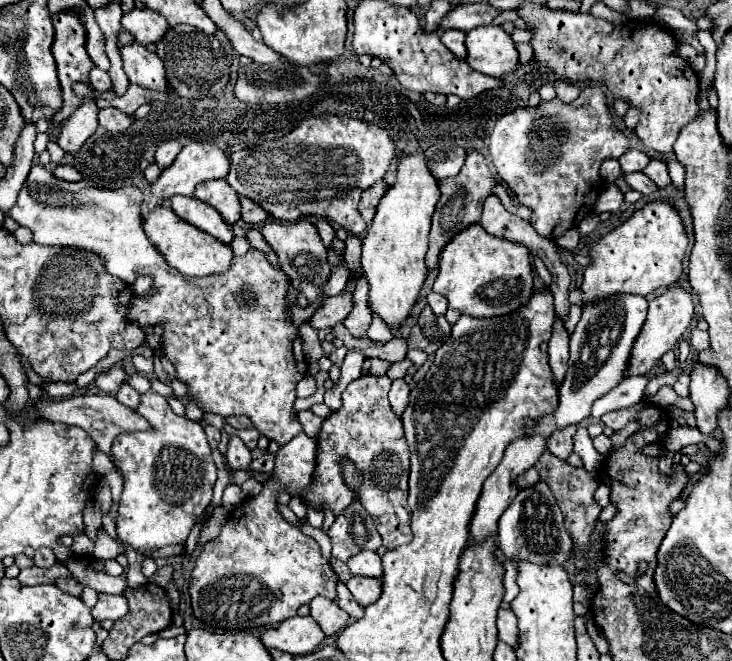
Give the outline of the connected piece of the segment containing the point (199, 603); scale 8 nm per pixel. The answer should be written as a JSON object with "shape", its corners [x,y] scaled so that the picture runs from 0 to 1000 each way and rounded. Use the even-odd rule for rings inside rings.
{"shape":[[[410,654],[393,672],[383,675],[377,684],[374,717],[369,726],[361,729],[361,738],[352,750],[339,753],[328,769],[322,769],[311,790],[306,793],[298,814],[279,823],[268,856],[262,862],[260,877],[260,905],[262,905],[262,926],[265,932],[290,953],[301,956],[328,956],[328,953],[347,953],[369,944],[383,944],[391,935],[404,932],[407,917],[421,914],[429,902],[459,905],[459,880],[462,871],[451,859],[451,850],[440,844],[437,826],[429,814],[413,808],[404,796],[396,796],[388,781],[380,775],[380,747],[407,747],[410,741],[421,738],[423,717],[432,702],[432,669]]]}

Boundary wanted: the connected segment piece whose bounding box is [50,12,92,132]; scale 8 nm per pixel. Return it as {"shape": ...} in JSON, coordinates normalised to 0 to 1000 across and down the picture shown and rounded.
{"shape":[[[85,18],[79,24],[71,24],[71,33],[74,33],[74,42],[77,42],[77,54],[74,54],[74,67],[71,67],[71,82],[74,82],[74,91],[77,91],[79,121],[82,121],[82,133],[85,133],[85,163],[77,169],[77,175],[71,175],[68,191],[77,194],[77,200],[79,200],[85,182],[90,182],[107,163],[107,157],[115,154],[112,148],[101,145],[98,127],[101,124],[120,124],[120,109],[126,103],[126,91],[117,82],[117,73],[115,73],[115,39],[112,39],[112,33],[107,30],[104,21]]]}

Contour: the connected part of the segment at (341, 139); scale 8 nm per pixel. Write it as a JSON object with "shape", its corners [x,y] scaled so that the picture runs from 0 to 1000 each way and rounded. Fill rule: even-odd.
{"shape":[[[443,172],[415,182],[393,206],[385,206],[350,224],[320,230],[314,236],[317,257],[309,266],[309,272],[322,290],[328,290],[328,297],[336,297],[350,309],[355,309],[377,333],[404,336],[415,327],[445,327],[459,339],[464,339],[478,354],[492,357],[500,348],[500,336],[489,321],[492,297],[497,287],[503,287],[508,278],[525,269],[536,239],[538,239],[538,215],[530,206],[530,200],[522,197],[519,191],[473,175],[467,179]]]}

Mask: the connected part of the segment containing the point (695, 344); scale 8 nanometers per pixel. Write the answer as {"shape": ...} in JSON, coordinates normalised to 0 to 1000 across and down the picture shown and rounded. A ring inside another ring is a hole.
{"shape":[[[954,496],[945,499],[943,505],[943,526],[945,530],[970,530],[970,514],[967,514],[967,502],[959,502]]]}

